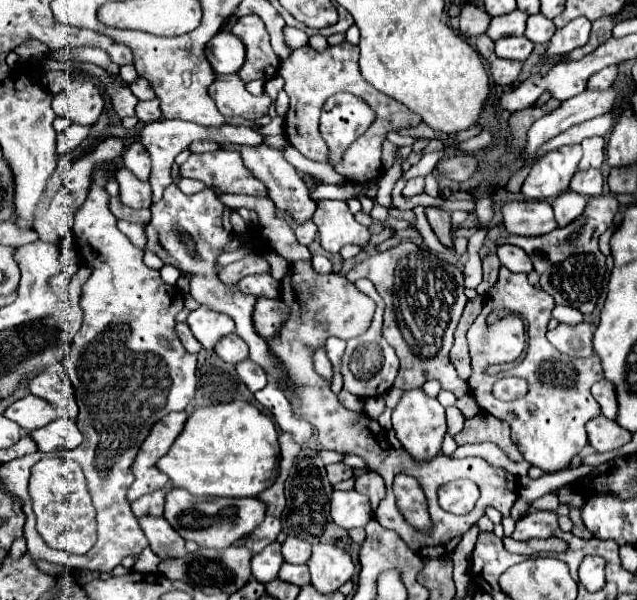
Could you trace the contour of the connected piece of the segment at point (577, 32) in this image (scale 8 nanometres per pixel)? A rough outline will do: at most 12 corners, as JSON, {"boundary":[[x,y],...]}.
{"boundary":[[586,17],[572,19],[556,29],[534,66],[540,73],[546,59],[584,47],[592,23]]}

